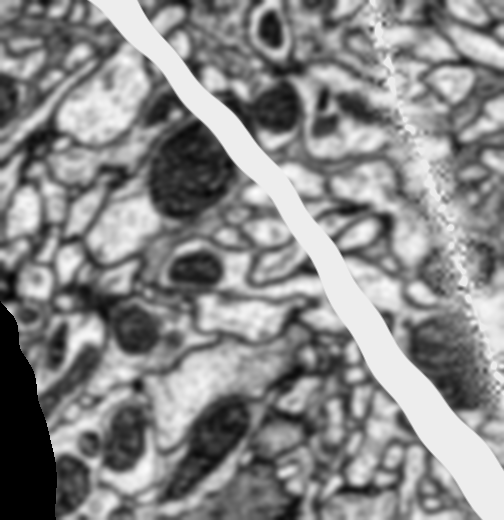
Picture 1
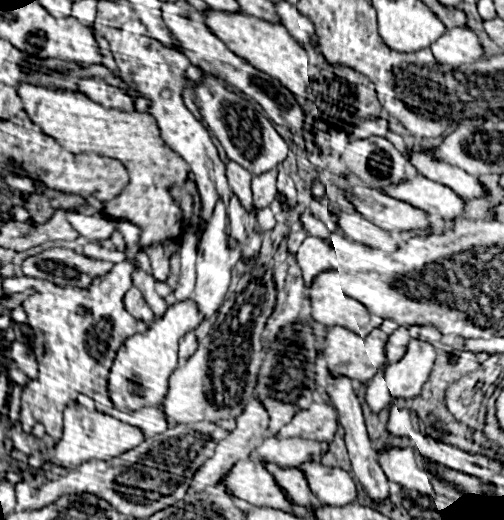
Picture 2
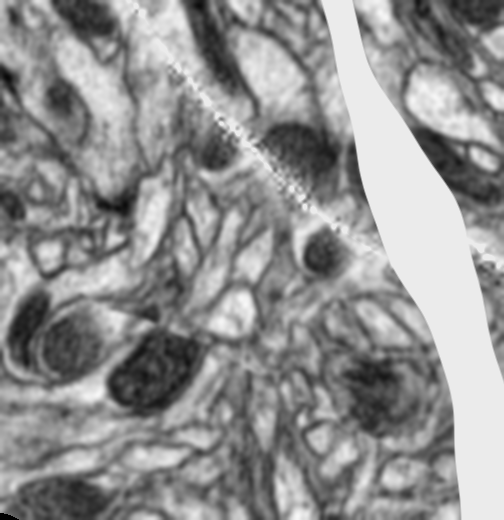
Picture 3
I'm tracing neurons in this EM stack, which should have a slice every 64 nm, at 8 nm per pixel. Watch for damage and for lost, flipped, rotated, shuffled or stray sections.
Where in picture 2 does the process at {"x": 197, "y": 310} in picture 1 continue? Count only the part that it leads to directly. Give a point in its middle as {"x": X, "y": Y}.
{"x": 211, "y": 285}

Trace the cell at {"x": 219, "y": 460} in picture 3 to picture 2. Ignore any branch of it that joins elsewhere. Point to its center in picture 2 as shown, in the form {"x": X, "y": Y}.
{"x": 293, "y": 481}

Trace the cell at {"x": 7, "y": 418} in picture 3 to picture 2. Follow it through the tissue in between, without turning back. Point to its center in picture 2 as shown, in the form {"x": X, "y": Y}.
{"x": 156, "y": 474}

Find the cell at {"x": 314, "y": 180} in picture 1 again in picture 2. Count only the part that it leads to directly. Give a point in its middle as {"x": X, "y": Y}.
{"x": 315, "y": 256}

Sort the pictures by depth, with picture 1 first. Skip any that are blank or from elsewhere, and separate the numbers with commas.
1, 3, 2

